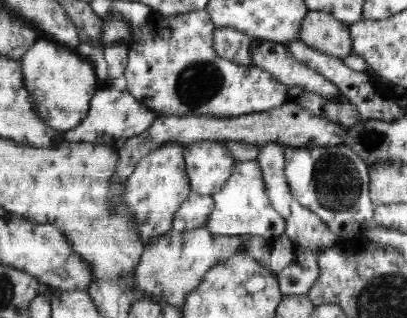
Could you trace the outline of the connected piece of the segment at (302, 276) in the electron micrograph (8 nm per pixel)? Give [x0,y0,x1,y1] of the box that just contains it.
[278,249,320,295]

